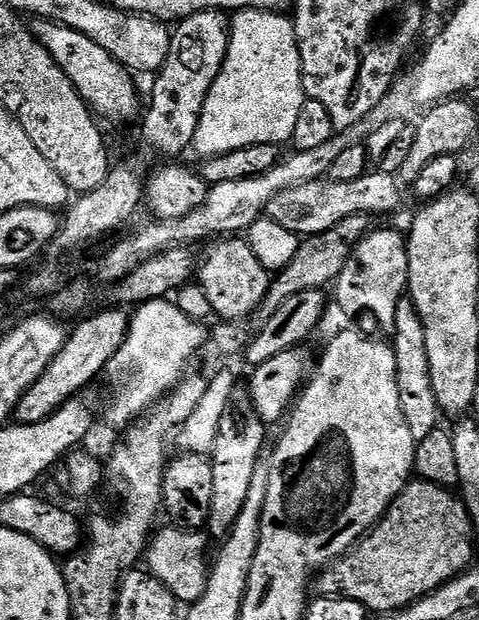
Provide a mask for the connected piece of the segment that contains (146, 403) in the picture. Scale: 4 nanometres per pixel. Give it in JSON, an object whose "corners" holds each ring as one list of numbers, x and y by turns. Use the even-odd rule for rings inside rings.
{"corners":[[174,300,144,301,142,305,138,306,131,317,127,341,121,347,121,351,117,351,117,355,111,360,109,366,112,385,111,397,115,400,115,409,108,411,108,423,116,425,119,431,123,431,138,421,142,414,146,413,155,402,160,401,165,394,171,392,175,388,175,384,185,376,185,370,188,368,187,360,190,357,192,360,198,354,208,336,208,330,200,322,185,315,185,311,178,309]]}

